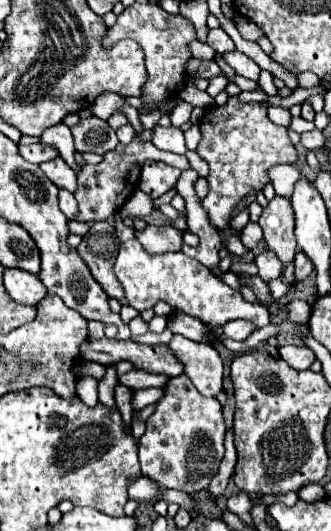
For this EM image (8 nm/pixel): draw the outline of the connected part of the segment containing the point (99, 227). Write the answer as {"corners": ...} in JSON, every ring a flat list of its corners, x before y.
{"corners":[[94,222,82,242,78,244,78,254,90,268,94,280,106,290,108,296,116,298,120,304,126,304,124,290,118,284,112,266,116,260,116,252,120,248,120,240,110,222]]}

